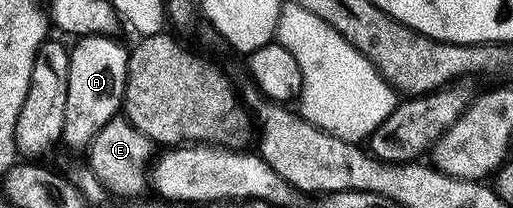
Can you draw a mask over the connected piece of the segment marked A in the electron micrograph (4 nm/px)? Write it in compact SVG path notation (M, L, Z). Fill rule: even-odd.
M85 37L71 49L69 107L65 111L62 144L75 153L86 154L97 135L124 108L131 55L128 46L117 42L115 37Z

